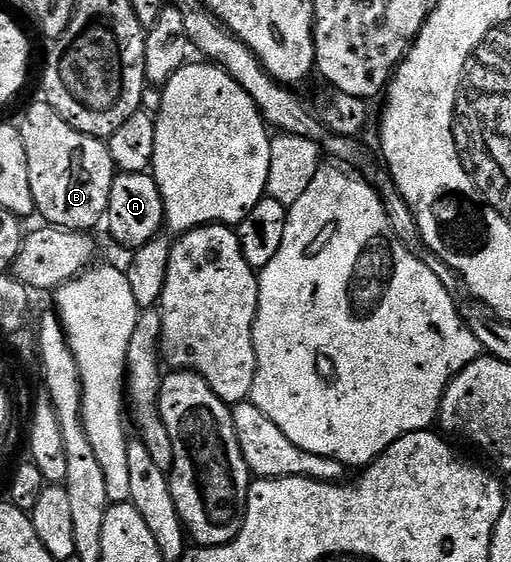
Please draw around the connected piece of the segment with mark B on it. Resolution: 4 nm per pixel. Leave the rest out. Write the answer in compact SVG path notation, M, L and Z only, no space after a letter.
M39 101L28 107L24 120L18 123L22 145L26 145L26 165L30 173L30 189L34 193L34 201L39 218L44 218L45 224L61 227L63 231L91 232L91 227L101 226L102 220L108 214L110 189L116 180L117 169L108 152L107 142L96 139L92 135L74 129L63 117L47 103Z

